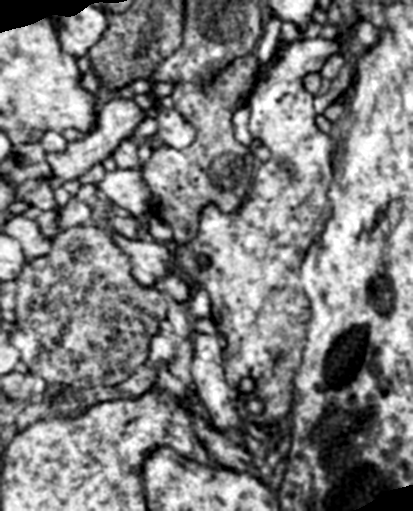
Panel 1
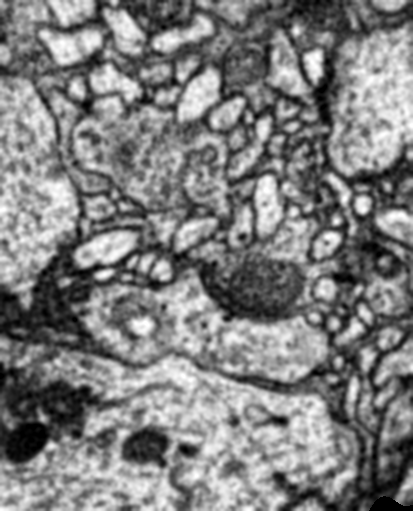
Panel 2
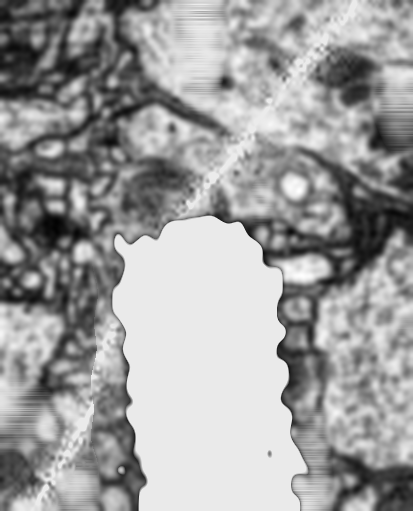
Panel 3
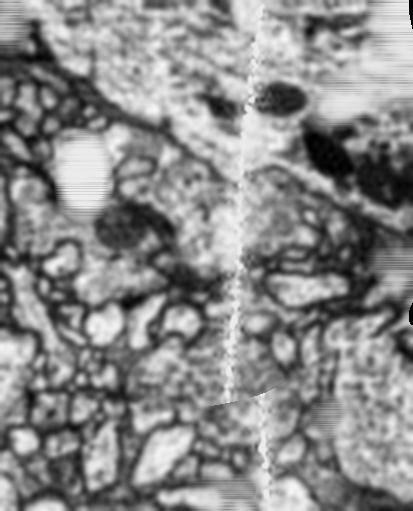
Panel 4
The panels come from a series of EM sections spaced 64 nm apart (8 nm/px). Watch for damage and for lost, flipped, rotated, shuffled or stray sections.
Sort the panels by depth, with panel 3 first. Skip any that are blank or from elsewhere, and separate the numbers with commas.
3, 2, 4, 1

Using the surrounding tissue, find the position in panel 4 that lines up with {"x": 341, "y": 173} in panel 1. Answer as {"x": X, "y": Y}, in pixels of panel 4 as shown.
{"x": 149, "y": 119}

